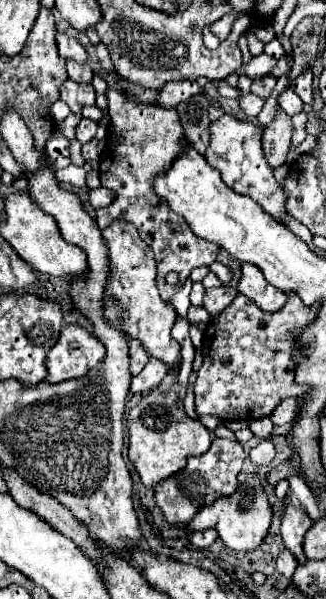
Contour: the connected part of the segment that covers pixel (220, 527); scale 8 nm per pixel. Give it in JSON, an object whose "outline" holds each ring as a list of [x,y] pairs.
{"outline":[[[249,473],[247,481],[239,483],[237,491],[233,495],[225,495],[219,497],[213,505],[201,509],[201,513],[197,513],[197,517],[193,519],[193,525],[189,525],[189,531],[195,529],[207,529],[207,527],[215,527],[219,537],[223,539],[223,543],[235,551],[253,551],[257,549],[263,539],[269,533],[269,525],[273,519],[273,509],[269,503],[269,483],[259,475],[259,473]]]}

